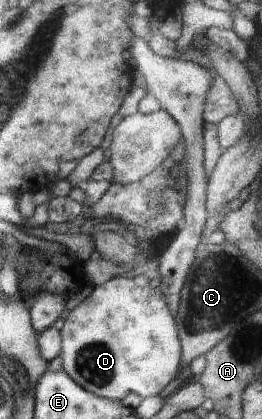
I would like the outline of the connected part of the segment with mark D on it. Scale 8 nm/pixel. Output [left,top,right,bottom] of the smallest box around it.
[60,277,181,401]

